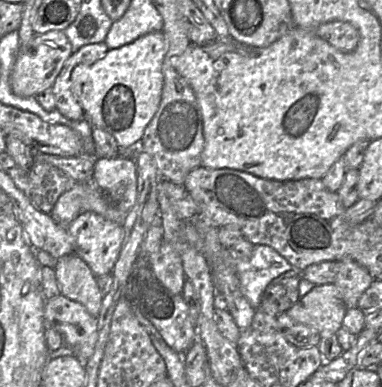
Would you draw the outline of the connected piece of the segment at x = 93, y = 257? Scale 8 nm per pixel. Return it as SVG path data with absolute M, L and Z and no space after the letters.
M81 212L67 227L74 242L74 253L86 262L98 277L112 273L119 257L124 231L121 223L110 221L93 212Z

